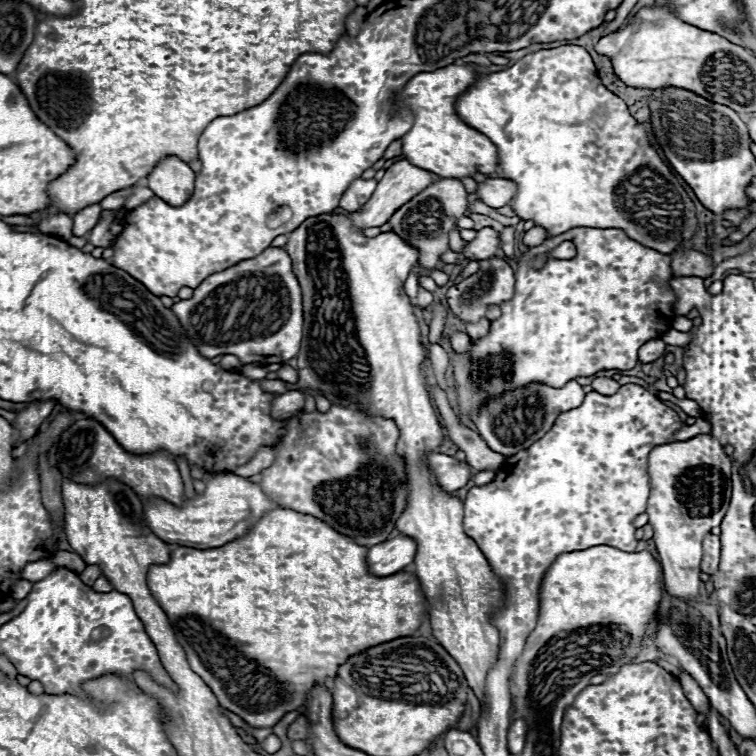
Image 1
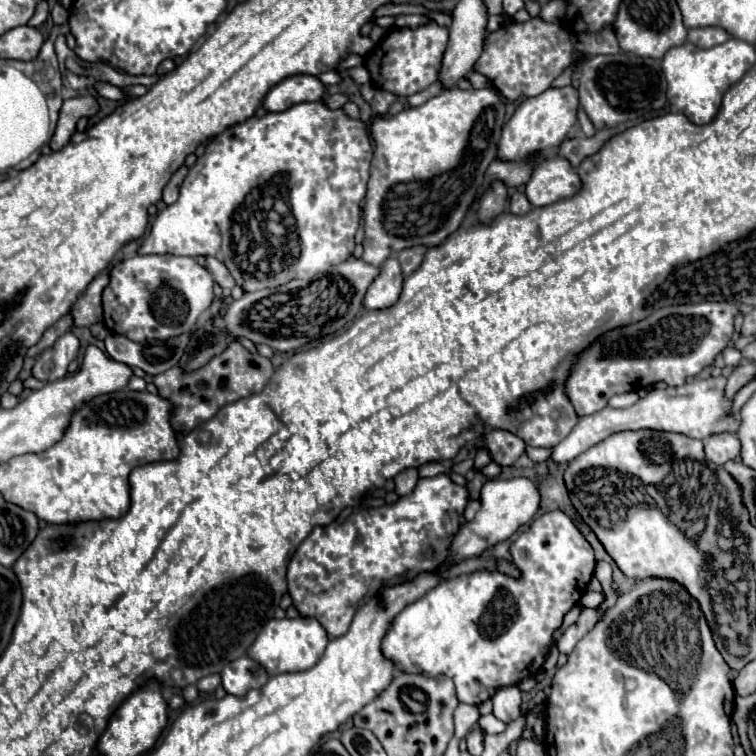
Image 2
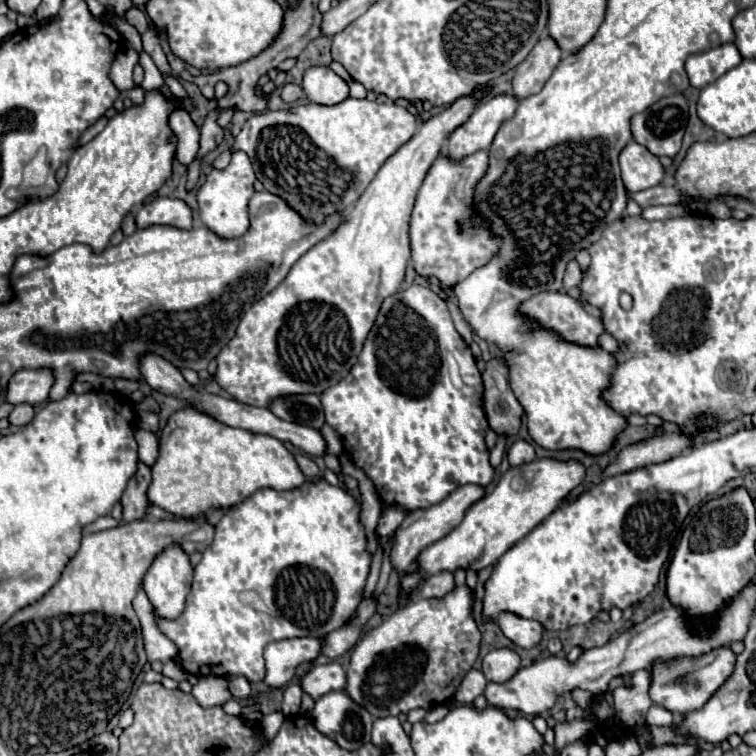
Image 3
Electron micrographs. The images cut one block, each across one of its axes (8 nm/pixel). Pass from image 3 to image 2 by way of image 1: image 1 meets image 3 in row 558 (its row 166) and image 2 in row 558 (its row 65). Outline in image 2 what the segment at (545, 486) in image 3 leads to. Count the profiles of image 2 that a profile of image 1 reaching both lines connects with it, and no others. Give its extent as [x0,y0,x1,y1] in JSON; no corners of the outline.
[450,478,540,564]

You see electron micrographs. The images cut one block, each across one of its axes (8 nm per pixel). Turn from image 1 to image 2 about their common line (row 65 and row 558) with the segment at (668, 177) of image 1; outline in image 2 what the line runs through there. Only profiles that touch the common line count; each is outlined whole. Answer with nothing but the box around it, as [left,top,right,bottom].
[382,512,594,704]

